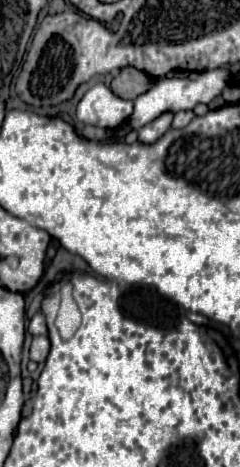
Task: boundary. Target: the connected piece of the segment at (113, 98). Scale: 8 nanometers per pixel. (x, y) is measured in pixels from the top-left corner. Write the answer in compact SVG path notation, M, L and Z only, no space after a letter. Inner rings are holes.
M93 85L77 105L77 119L105 129L115 129L133 113L133 101L119 99L107 85Z

